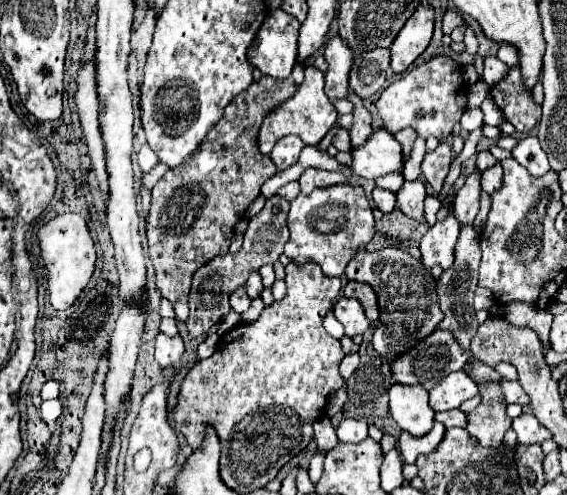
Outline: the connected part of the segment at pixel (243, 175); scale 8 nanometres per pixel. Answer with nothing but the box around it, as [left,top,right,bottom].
[146,63,304,323]

